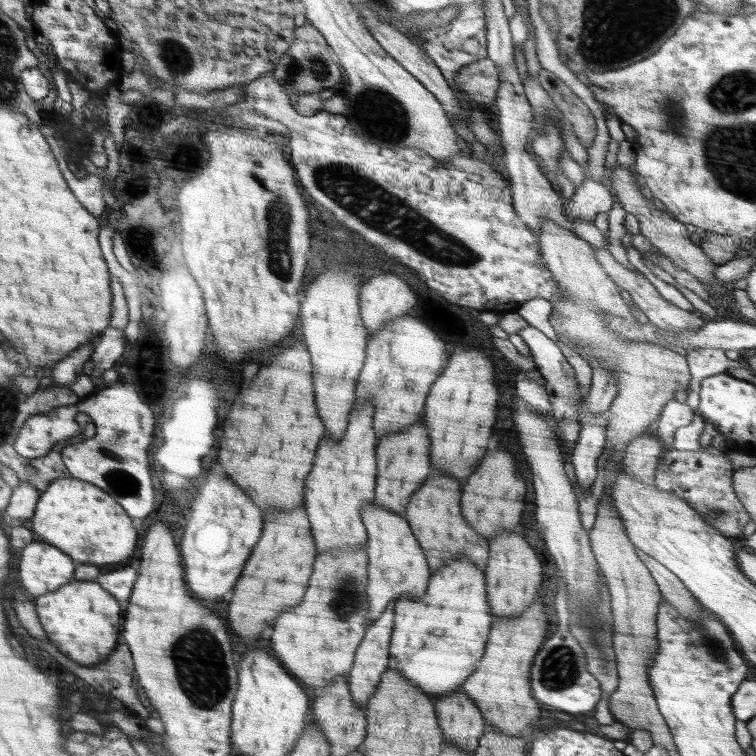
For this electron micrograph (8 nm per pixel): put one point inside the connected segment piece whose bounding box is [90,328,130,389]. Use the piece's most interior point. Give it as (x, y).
(110, 347)

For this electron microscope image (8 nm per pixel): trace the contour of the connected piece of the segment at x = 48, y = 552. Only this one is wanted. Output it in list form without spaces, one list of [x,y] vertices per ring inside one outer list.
[[[42,540],[30,542],[20,554],[20,582],[36,597],[70,582],[74,570],[74,560],[68,554]]]

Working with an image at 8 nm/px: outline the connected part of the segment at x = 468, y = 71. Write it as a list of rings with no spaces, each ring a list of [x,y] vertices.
[[[487,56],[461,68],[454,75],[454,82],[459,91],[466,92],[471,102],[493,105],[500,87],[500,76],[496,64]]]

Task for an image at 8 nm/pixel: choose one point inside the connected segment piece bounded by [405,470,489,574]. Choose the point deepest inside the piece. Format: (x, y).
(433, 512)

